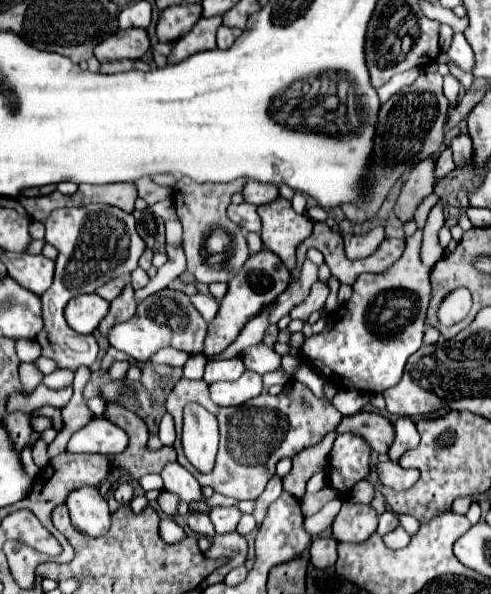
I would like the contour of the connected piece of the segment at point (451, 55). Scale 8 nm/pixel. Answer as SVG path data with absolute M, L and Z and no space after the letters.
M457 32L453 36L453 44L445 54L439 54L437 58L439 64L455 64L459 70L463 72L473 72L475 68L475 58L473 58L473 50L467 44L465 36L461 32Z

